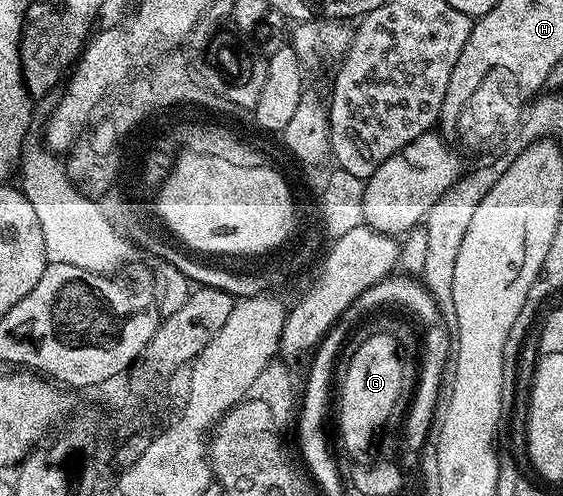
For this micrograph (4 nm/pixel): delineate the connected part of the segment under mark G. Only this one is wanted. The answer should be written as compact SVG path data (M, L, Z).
M369 335L357 348L353 355L348 356L347 375L339 383L341 389L341 408L337 411L337 427L341 430L341 443L345 446L345 451L350 455L351 460L364 460L364 455L368 453L369 446L373 443L373 438L377 435L377 430L389 419L389 414L397 407L397 402L401 399L401 390L406 386L402 380L403 376L403 351L393 335Z

